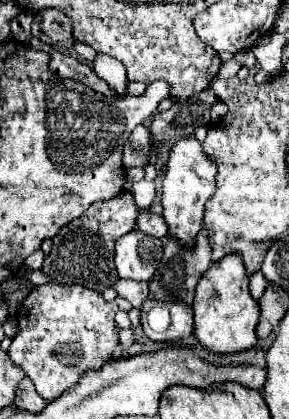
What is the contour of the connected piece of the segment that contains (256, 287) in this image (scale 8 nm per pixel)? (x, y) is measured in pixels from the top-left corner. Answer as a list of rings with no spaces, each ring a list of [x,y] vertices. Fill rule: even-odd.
[[[259,270],[259,272],[251,274],[251,282],[249,282],[249,290],[251,290],[251,294],[253,294],[253,298],[255,298],[255,300],[259,300],[259,298],[261,298],[261,294],[265,292],[265,288],[267,288],[267,280],[265,280],[263,272]]]

